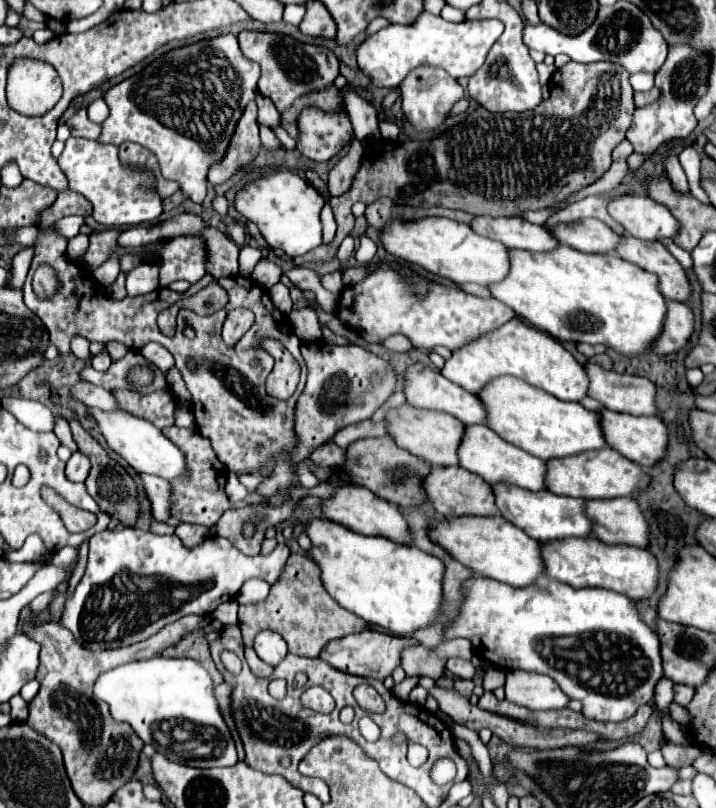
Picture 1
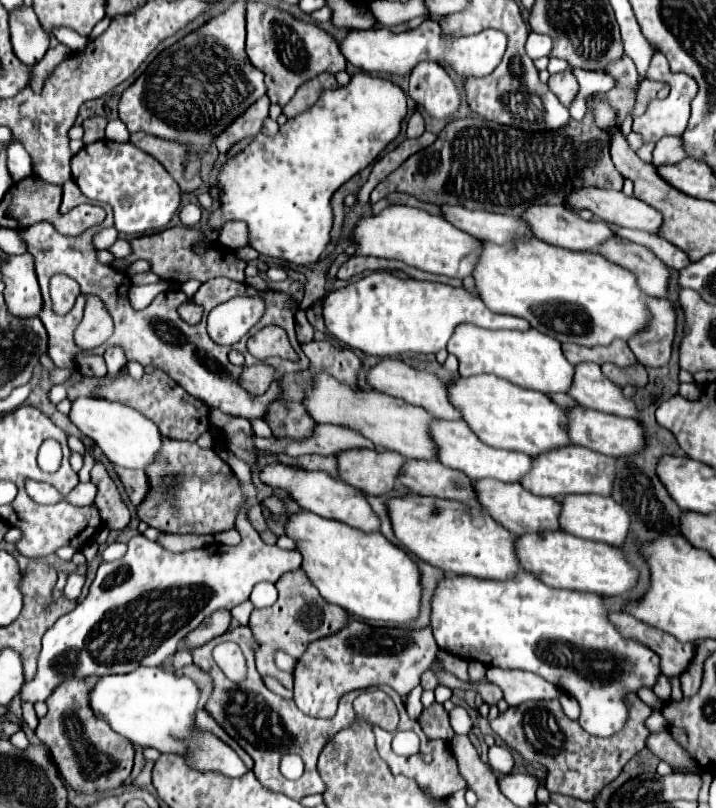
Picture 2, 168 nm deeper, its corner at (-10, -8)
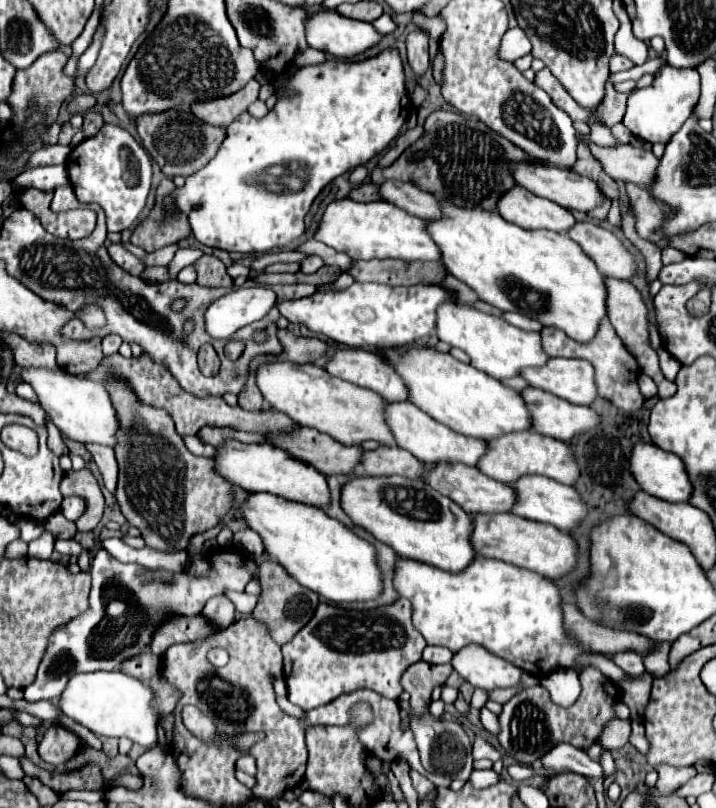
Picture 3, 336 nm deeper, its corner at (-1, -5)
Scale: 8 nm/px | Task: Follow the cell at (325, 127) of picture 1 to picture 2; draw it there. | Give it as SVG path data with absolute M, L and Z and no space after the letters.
M369 73L353 75L347 87L323 93L315 107L289 119L283 127L279 127L279 133L273 139L259 133L245 151L227 161L219 173L221 209L209 215L209 225L219 229L229 219L245 221L249 225L249 245L261 255L285 259L295 265L317 263L331 241L333 191L365 169L381 153L381 149L399 135L405 113L405 93L397 85Z

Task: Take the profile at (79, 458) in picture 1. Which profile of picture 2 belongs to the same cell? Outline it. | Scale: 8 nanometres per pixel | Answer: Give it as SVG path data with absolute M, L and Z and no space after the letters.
M91 481L77 483L77 487L67 495L67 499L75 505L91 505L95 499L95 493L97 493L97 487Z

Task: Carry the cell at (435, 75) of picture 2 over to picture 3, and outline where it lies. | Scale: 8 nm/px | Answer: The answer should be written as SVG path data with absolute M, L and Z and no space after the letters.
M418 28L406 36L406 48L408 48L408 62L416 74L416 78L408 80L408 88L412 90L418 84L420 74L424 74L426 68L430 68L430 56L428 56L428 32Z

